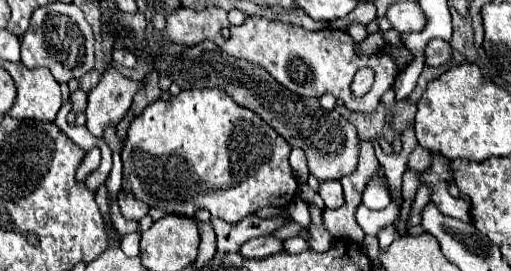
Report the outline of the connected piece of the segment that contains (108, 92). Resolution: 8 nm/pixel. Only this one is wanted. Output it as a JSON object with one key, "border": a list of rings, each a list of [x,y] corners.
{"border":[[[109,62],[103,70],[101,82],[89,92],[89,106],[85,110],[89,132],[101,138],[107,124],[119,124],[141,86],[143,82],[125,78]]]}

